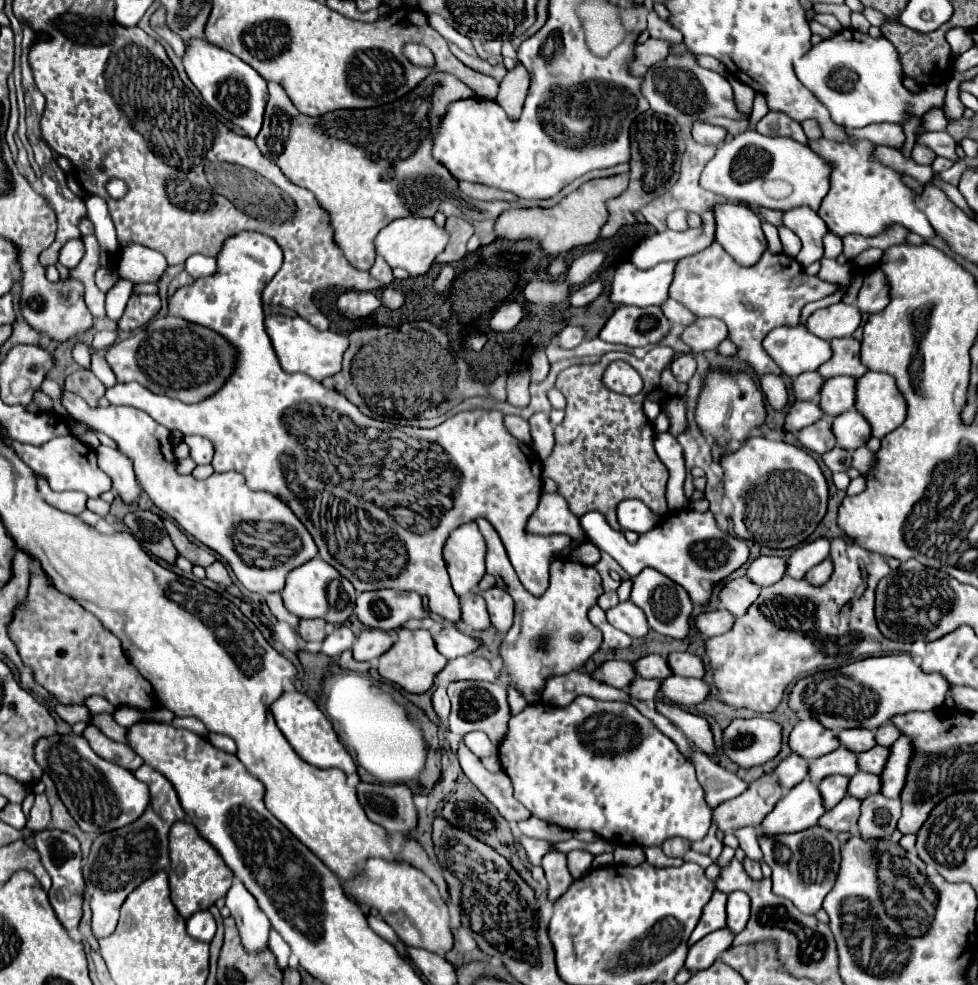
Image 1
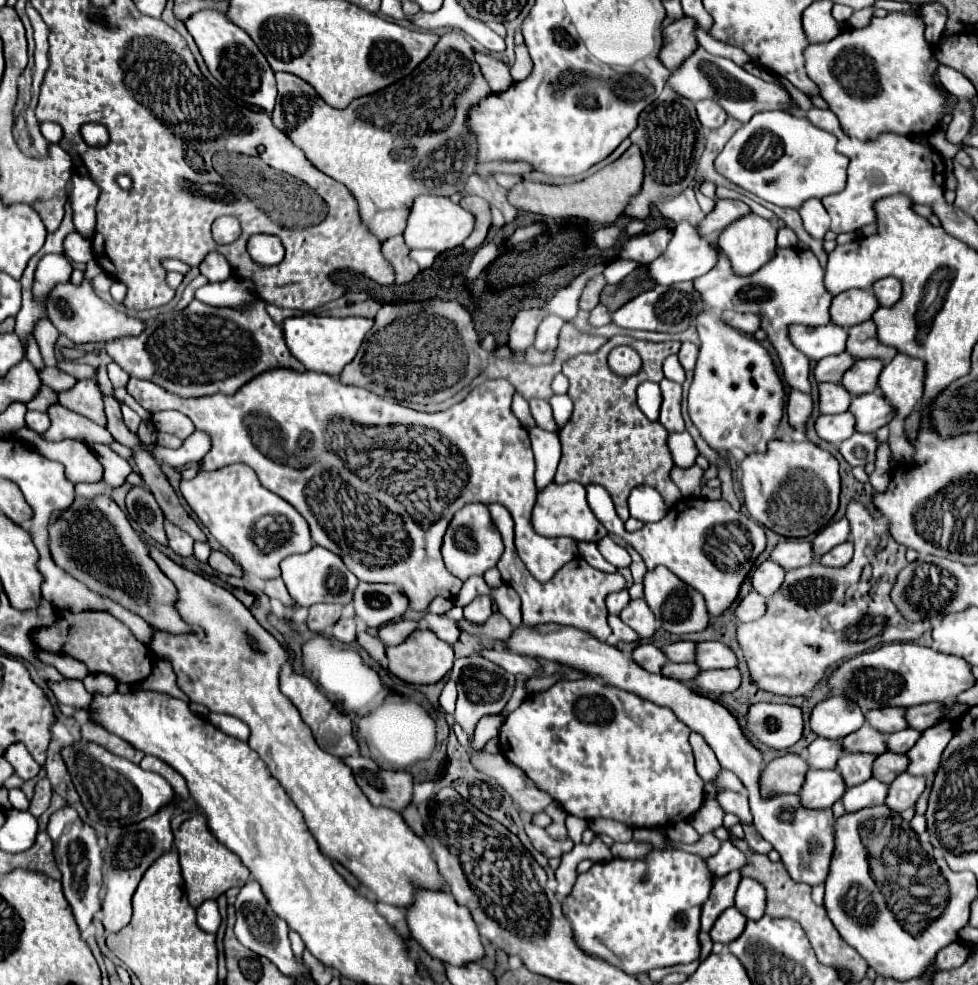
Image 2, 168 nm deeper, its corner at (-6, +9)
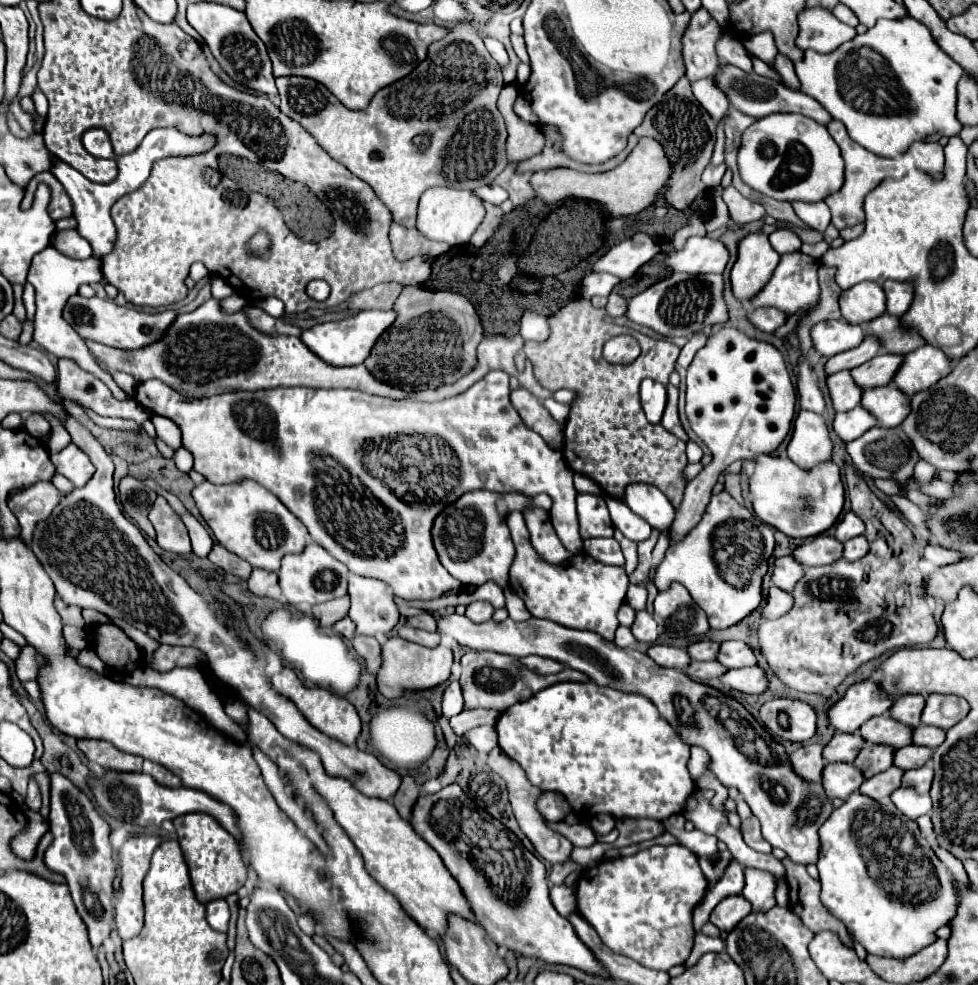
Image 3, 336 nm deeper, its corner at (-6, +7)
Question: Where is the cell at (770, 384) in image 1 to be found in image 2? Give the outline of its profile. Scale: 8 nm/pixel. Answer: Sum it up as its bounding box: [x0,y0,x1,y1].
[786,389,814,433]

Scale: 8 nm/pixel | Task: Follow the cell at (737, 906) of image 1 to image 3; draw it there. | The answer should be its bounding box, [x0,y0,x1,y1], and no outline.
[742,869,776,913]

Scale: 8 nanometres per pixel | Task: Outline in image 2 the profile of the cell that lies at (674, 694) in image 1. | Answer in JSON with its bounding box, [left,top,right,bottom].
[698,669,742,693]

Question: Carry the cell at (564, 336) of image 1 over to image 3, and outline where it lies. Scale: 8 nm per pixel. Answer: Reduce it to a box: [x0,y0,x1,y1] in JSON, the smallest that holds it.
[604,293,628,317]

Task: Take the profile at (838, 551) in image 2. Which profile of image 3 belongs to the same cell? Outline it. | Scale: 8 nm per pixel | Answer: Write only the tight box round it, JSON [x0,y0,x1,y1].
[842,535,868,561]

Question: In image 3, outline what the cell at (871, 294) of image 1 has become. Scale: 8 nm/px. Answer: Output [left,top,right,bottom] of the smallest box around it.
[882,281,914,315]

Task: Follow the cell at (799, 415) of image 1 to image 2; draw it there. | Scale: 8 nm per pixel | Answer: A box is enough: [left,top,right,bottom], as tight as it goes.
[820,383,852,413]

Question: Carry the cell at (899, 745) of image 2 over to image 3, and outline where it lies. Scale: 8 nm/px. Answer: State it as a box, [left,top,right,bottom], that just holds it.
[912,725,944,749]

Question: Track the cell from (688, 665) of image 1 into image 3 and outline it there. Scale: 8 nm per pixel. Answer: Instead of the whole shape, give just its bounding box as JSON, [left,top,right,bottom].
[718,641,756,669]

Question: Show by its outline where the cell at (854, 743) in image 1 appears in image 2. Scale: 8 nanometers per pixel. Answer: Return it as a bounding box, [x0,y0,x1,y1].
[866,707,908,733]

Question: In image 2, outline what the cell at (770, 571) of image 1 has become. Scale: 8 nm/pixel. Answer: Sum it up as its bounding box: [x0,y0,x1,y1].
[772,539,814,569]

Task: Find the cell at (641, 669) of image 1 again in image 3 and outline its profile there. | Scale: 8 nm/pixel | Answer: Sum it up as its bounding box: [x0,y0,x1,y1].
[686,641,720,661]

